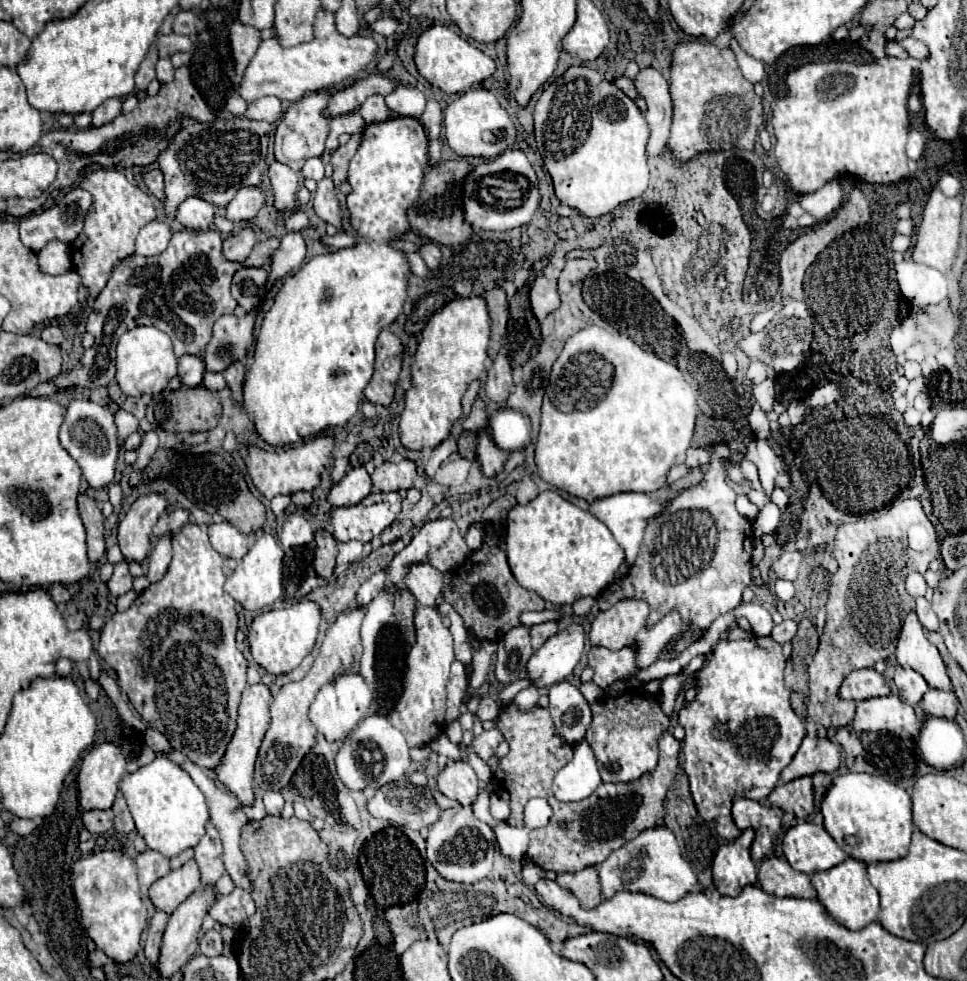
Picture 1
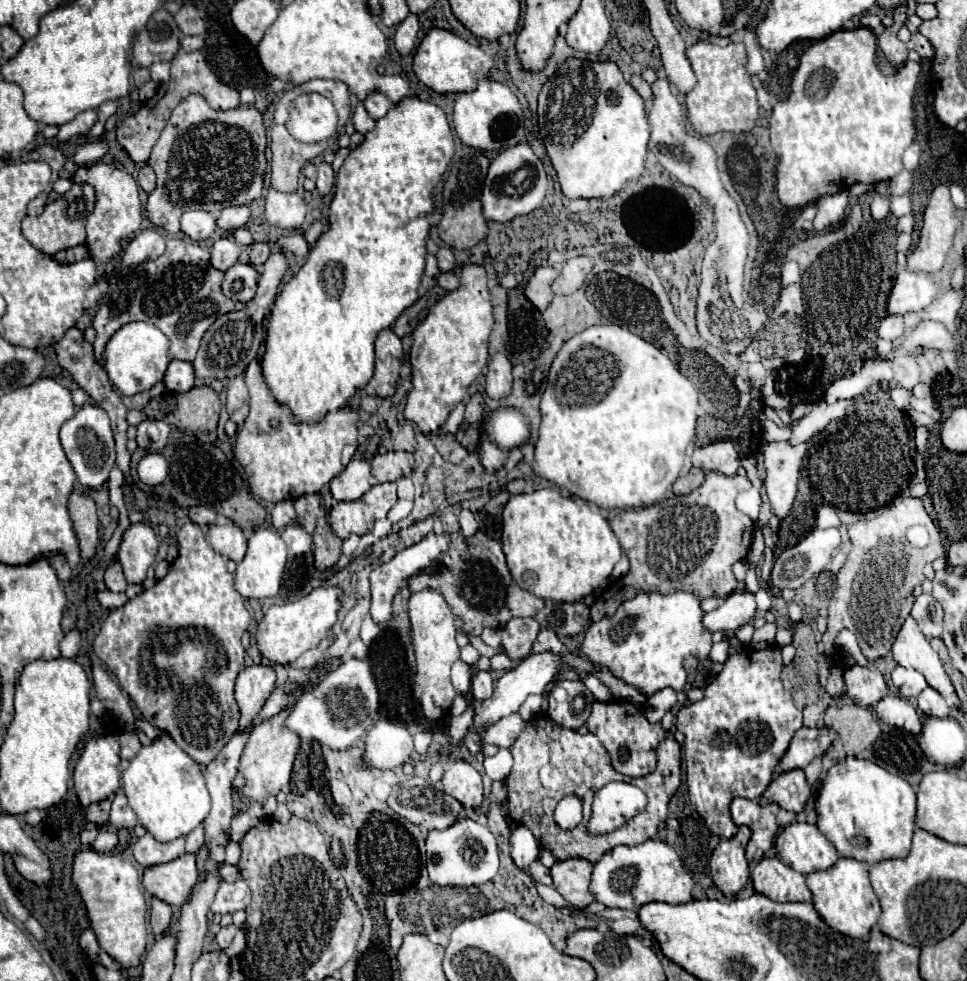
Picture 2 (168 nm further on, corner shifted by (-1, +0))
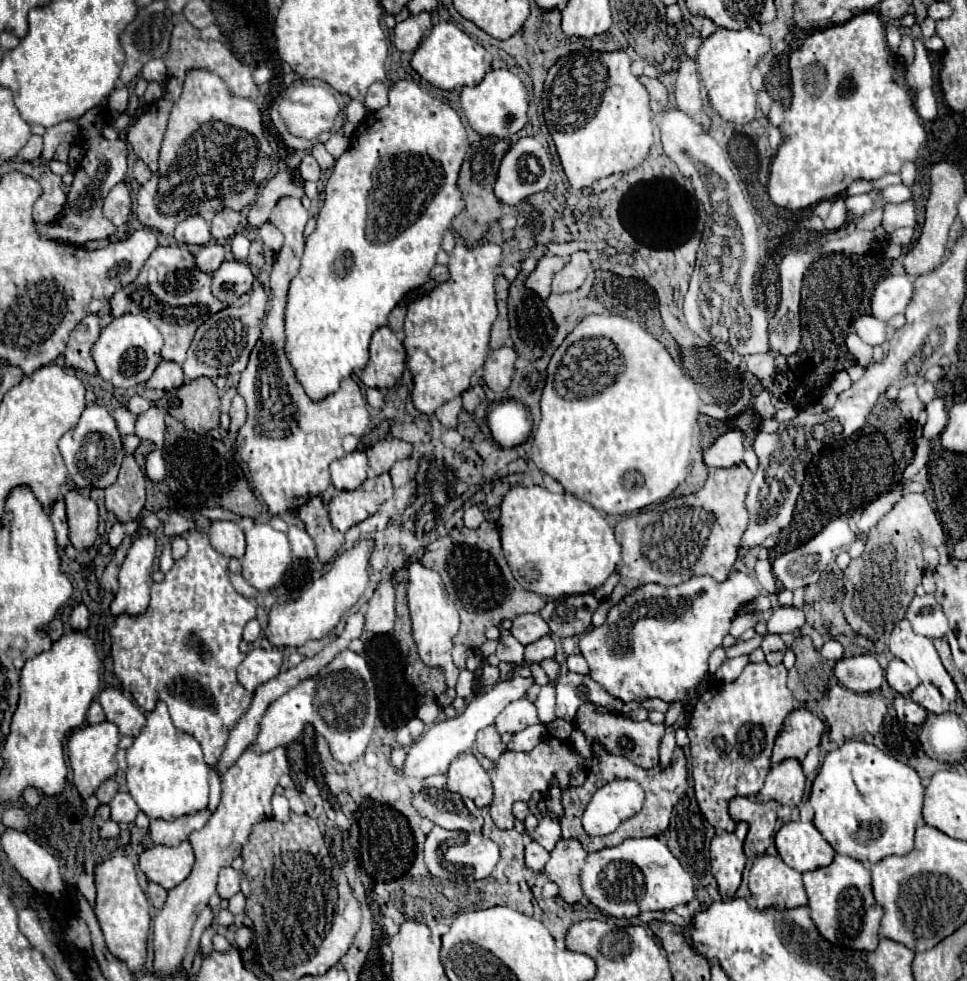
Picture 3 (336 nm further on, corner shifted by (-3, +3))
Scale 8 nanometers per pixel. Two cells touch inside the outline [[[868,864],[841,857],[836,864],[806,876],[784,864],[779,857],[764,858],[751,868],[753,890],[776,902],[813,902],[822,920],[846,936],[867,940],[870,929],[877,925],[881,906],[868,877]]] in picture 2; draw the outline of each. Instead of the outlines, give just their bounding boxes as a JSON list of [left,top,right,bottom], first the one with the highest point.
[[751,857,813,902],[806,857,881,941]]

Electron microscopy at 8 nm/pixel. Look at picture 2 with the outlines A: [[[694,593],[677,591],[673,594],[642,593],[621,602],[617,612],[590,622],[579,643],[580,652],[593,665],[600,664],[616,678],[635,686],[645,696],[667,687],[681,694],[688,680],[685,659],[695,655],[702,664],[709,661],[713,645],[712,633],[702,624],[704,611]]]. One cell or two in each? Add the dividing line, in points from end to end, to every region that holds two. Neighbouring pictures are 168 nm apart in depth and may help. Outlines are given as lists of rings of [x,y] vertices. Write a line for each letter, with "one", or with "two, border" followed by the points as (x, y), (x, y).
A: one

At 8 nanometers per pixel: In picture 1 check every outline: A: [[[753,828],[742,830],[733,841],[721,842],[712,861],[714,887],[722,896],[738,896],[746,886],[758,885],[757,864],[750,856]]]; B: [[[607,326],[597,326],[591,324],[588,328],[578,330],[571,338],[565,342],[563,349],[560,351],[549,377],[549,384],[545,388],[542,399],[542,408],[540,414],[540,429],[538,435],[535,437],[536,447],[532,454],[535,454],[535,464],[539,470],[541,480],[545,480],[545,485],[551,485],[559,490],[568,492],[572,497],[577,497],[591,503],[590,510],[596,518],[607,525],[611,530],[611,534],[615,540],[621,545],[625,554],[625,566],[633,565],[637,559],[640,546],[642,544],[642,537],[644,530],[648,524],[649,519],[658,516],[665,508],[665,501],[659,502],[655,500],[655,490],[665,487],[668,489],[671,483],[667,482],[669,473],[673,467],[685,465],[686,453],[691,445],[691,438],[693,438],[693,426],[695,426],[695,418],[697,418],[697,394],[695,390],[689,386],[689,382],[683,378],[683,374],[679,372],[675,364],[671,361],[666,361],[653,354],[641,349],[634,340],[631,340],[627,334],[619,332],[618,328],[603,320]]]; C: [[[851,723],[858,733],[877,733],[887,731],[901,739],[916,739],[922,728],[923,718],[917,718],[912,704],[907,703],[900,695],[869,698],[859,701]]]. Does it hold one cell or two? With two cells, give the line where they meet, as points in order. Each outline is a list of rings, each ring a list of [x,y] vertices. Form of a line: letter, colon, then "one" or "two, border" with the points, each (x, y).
A: one
B: two, border (654, 495), (647, 492), (620, 491), (595, 499), (591, 503)
C: one

